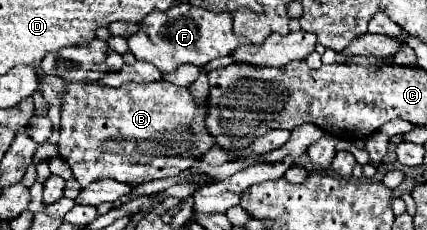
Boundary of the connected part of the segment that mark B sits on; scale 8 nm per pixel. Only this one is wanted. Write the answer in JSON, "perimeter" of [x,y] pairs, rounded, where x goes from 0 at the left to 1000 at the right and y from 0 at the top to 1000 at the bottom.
{"perimeter":[[[183,352],[155,361],[141,422],[145,561],[136,657],[141,683],[164,717],[173,778],[187,796],[187,813],[206,813],[215,787],[244,770],[304,804],[407,770],[440,735],[454,700],[473,691],[501,639],[501,596],[478,535],[482,457],[459,457],[440,378],[417,378],[393,352],[333,365],[300,357],[281,378],[253,378],[234,352]]]}

